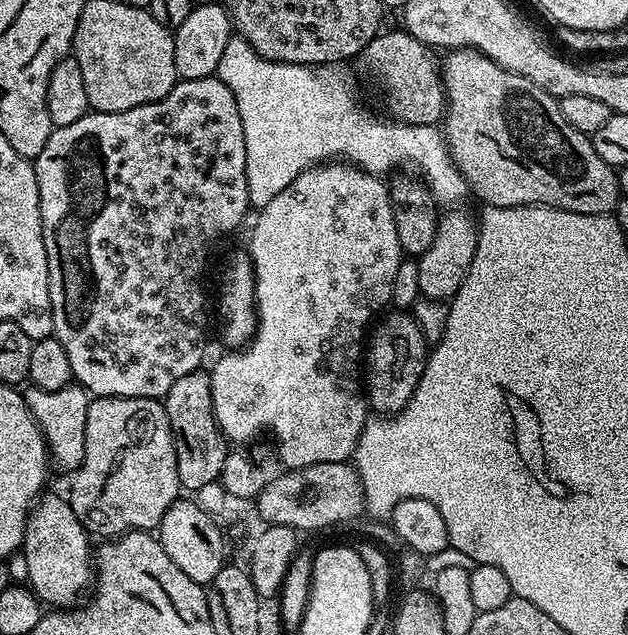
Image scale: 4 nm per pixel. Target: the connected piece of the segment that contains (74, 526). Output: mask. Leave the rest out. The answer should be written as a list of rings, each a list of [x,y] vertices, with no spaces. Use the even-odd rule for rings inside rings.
[[[40,495],[27,517],[21,557],[27,567],[26,583],[44,605],[65,610],[80,603],[79,595],[93,584],[93,543],[82,522],[73,514],[70,499]]]

